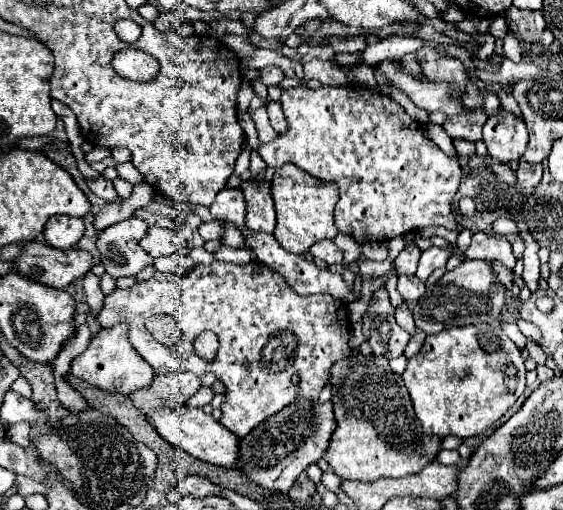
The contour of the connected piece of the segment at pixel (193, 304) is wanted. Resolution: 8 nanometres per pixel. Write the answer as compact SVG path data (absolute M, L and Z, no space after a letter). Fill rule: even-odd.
M213 261L211 265L193 267L187 275L155 273L155 277L148 281L109 293L97 321L101 327L127 321L131 345L155 369L157 375L173 371L193 371L195 375L201 375L201 371L215 373L227 387L227 401L221 405L223 415L219 421L237 437L245 437L261 421L269 419L273 413L279 413L281 409L285 409L285 405L291 405L301 397L309 401L319 399L319 393L327 381L329 367L335 361L351 355L351 349L347 345L349 319L343 301L337 301L329 293L301 297L293 289L289 289L281 273L261 263L247 263L243 267L235 263ZM149 319L153 319L153 331L149 329L149 325L145 325ZM203 331L213 331L219 337L221 347L213 361L201 359L193 349L195 337ZM293 373L301 377L299 385L291 383Z

